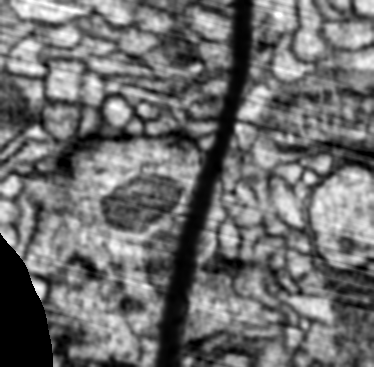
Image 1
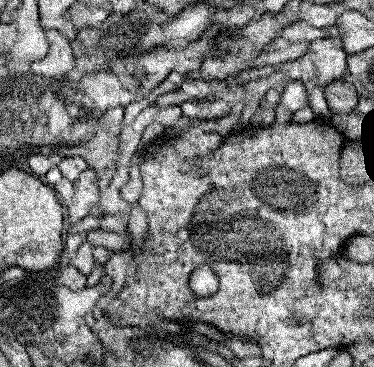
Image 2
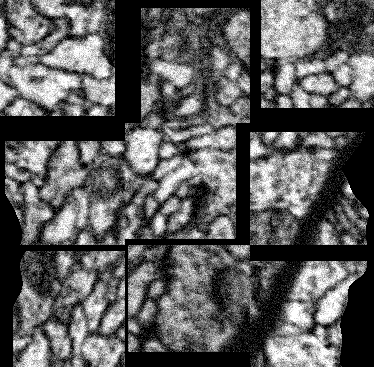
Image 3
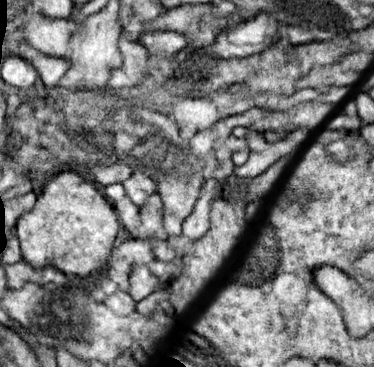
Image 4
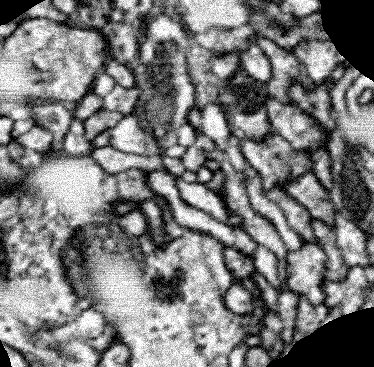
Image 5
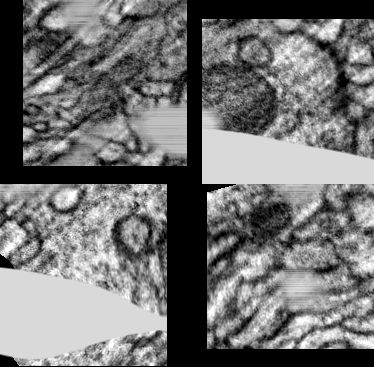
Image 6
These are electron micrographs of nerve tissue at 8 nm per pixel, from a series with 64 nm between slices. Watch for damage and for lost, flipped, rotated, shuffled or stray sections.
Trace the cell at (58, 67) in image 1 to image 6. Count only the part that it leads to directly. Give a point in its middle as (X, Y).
(271, 317)

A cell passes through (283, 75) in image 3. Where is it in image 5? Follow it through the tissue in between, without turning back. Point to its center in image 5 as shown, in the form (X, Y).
(56, 119)

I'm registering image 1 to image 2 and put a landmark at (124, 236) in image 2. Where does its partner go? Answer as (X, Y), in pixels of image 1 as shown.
(245, 248)

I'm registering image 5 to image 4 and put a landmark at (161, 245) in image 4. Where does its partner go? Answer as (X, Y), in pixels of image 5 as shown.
(78, 137)

